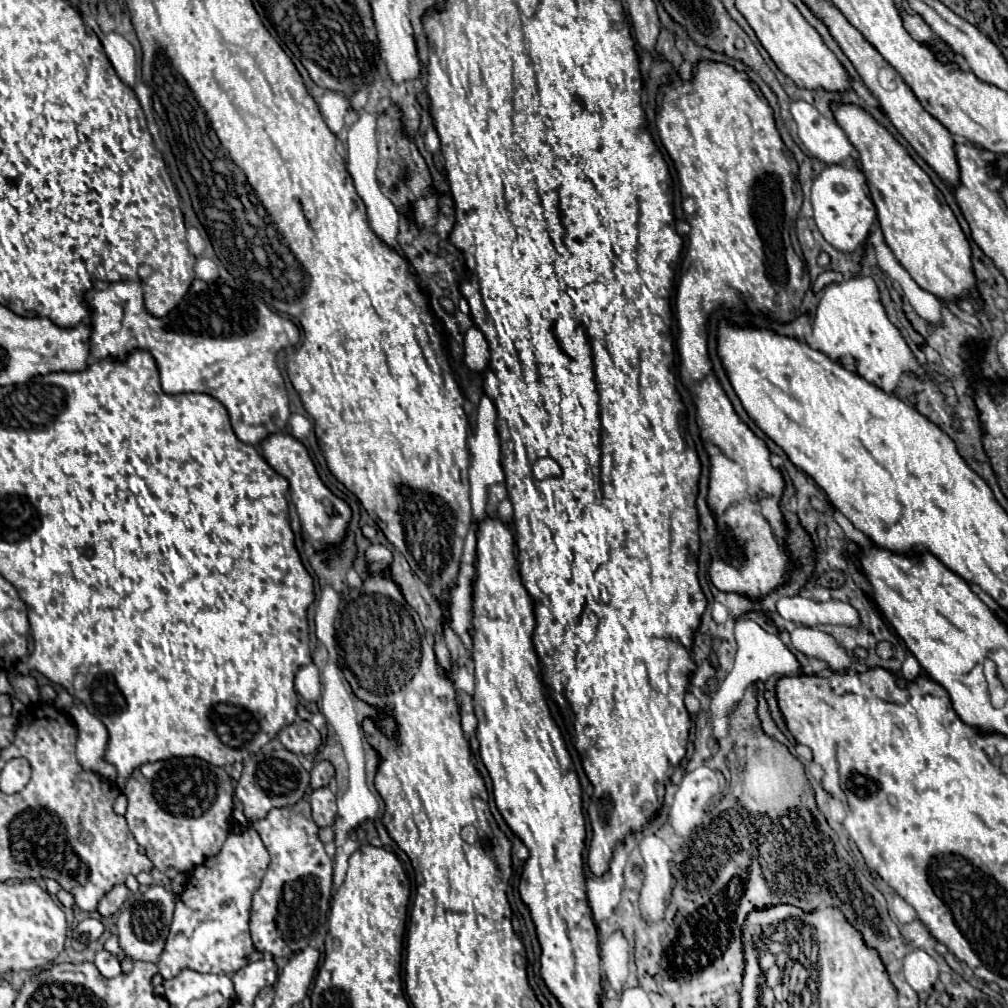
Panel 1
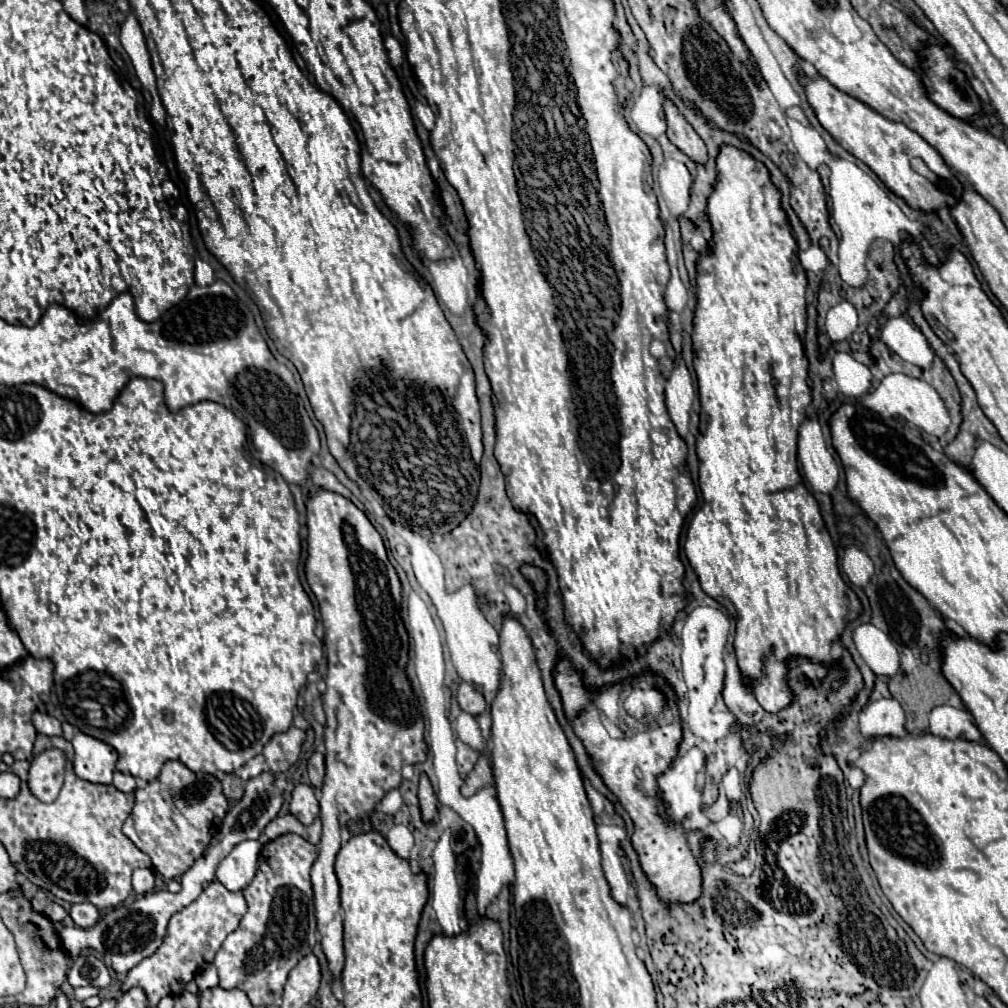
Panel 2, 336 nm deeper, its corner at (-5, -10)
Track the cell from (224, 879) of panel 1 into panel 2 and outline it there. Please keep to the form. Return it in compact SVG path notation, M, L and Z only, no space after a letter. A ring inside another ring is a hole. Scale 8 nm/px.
M213 881L191 905L187 905L181 913L175 913L171 917L159 949L127 971L121 991L129 991L133 987L143 989L149 1007L157 1007L157 1003L167 995L177 997L185 989L185 985L197 975L199 967L205 967L213 961L215 951L219 951L223 939L231 931L235 931L239 919L245 913L247 903L243 899L243 891L231 893L219 881Z

